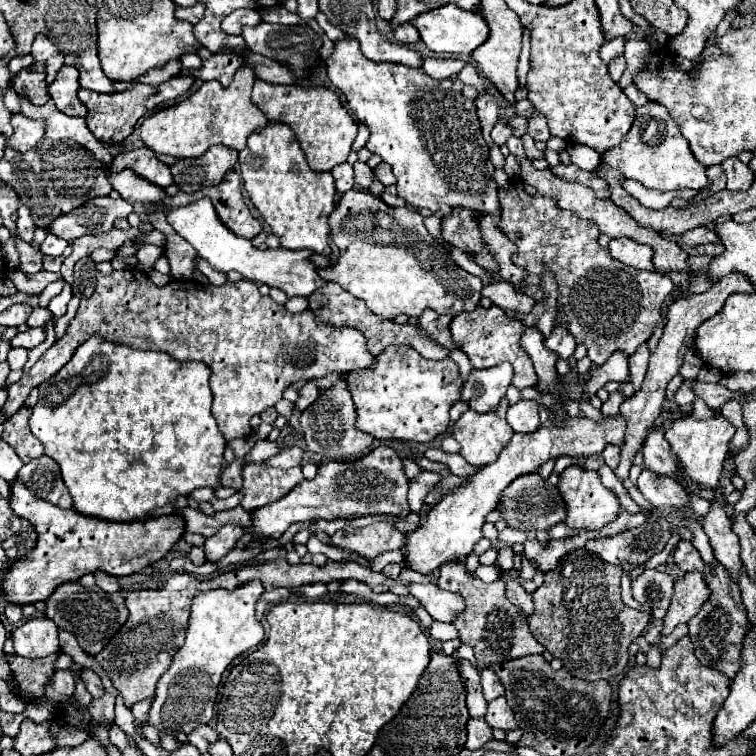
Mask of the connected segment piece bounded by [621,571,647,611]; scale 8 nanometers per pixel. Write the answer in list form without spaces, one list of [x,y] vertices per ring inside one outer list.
[[[623,571],[622,578],[621,578],[621,599],[627,606],[637,609],[637,610],[647,610],[647,608],[637,602],[631,592],[631,578],[630,573]]]

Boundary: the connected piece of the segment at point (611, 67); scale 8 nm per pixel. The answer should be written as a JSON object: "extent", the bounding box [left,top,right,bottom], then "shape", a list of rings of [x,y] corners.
{"extent":[608,54,626,82],"shape":[[[620,54],[618,58],[614,58],[614,60],[608,64],[608,74],[610,74],[610,78],[612,78],[614,82],[618,82],[620,76],[622,76],[622,72],[624,72],[624,68],[626,68],[626,58],[624,58],[624,54]]]}

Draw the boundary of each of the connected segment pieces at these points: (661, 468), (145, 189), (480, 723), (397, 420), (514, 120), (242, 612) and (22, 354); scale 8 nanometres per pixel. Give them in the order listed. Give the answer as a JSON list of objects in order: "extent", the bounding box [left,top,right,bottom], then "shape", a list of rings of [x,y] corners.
[{"extent":[642,426,680,478],"shape":[[[654,426],[646,438],[646,444],[642,448],[644,454],[644,468],[658,472],[662,476],[676,478],[680,470],[678,459],[672,454],[670,444],[664,438],[664,432],[660,426]]]},{"extent":[106,172,166,204],"shape":[[[110,172],[106,174],[110,184],[114,186],[116,192],[120,192],[122,198],[126,200],[136,200],[142,204],[150,204],[154,200],[166,198],[162,188],[154,188],[154,184],[146,184],[146,180],[138,180],[134,178],[132,172],[120,172],[118,176],[110,176]]]},{"extent":[466,718,492,750],"shape":[[[472,718],[466,728],[468,728],[468,740],[466,740],[466,748],[468,748],[468,750],[478,750],[478,748],[482,748],[488,740],[492,740],[492,730],[490,730],[490,726],[486,724],[486,720]]]},{"extent":[346,346,462,442],"shape":[[[398,346],[386,348],[374,368],[350,372],[346,378],[358,410],[358,428],[378,440],[430,442],[448,430],[448,410],[460,400],[462,376],[458,366],[446,360],[424,360],[418,352]]]},{"extent":[508,116,528,136],"shape":[[[510,116],[510,118],[508,118],[508,124],[510,124],[510,128],[514,130],[514,136],[524,136],[524,134],[526,134],[526,124],[528,124],[528,120],[526,120],[524,116]]]},{"extent":[150,580,264,734],"shape":[[[248,580],[236,590],[196,592],[188,620],[186,640],[174,654],[170,668],[156,686],[156,698],[150,708],[150,724],[160,732],[190,734],[198,724],[208,724],[214,716],[220,676],[226,666],[242,652],[256,648],[264,638],[264,628],[254,616],[254,606],[264,592],[260,580]]]},{"extent":[8,348,28,370],"shape":[[[12,348],[12,350],[8,352],[8,364],[10,364],[12,370],[20,370],[20,368],[24,368],[26,360],[28,360],[28,350],[24,350],[24,348],[20,348],[20,350]]]}]

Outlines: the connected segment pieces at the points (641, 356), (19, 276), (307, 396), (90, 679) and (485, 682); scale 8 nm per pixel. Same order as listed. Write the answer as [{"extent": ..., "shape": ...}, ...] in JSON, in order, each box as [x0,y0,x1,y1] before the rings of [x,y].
[{"extent":[628,344,650,392],"shape":[[[642,344],[638,348],[638,352],[630,358],[630,376],[628,382],[634,386],[634,392],[638,392],[642,388],[644,376],[646,376],[646,368],[648,368],[648,358],[650,358],[650,350],[646,344]]]},{"extent":[10,270,58,294],"shape":[[[14,270],[10,274],[10,280],[14,282],[16,290],[20,292],[32,292],[32,294],[40,294],[50,282],[56,282],[58,280],[58,274],[54,272],[46,272],[46,270],[40,270],[36,274],[26,274],[22,270]]]},{"extent":[296,382,320,410],"shape":[[[306,382],[302,388],[300,388],[300,392],[298,392],[298,402],[296,402],[296,408],[298,410],[304,410],[304,408],[308,408],[314,400],[316,400],[316,396],[320,394],[320,388],[316,386],[316,384],[312,384],[312,382]]]},{"extent":[82,668,104,698],"shape":[[[84,668],[84,670],[82,670],[82,680],[84,680],[84,684],[86,684],[88,692],[90,692],[94,698],[104,696],[104,686],[102,686],[102,680],[100,680],[100,678],[98,678],[92,670]]]},{"extent":[482,668,504,702],"shape":[[[486,668],[486,670],[482,670],[482,688],[484,688],[484,696],[486,696],[486,700],[490,702],[490,700],[494,700],[494,698],[498,698],[498,696],[504,696],[504,688],[502,688],[502,684],[500,684],[500,678],[490,670],[490,668]]]}]

